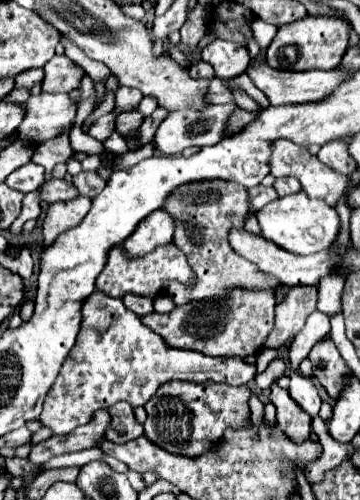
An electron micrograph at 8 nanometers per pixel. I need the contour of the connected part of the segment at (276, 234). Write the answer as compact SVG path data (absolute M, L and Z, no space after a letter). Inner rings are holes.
M305 192L277 198L275 202L269 202L261 210L257 210L255 216L259 220L263 238L275 242L277 246L293 254L317 254L321 250L327 250L335 242L339 232L337 212L325 202L309 198Z

